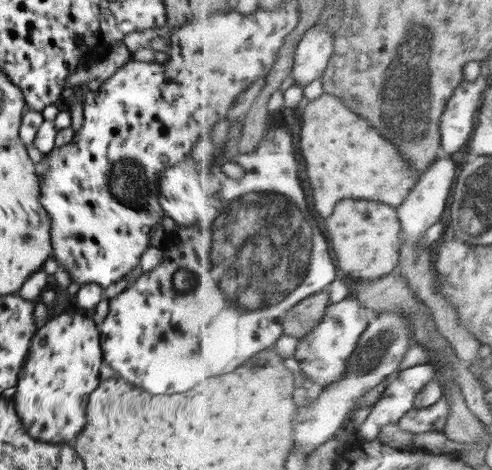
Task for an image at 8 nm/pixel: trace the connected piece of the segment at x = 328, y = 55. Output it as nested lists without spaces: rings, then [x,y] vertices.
[[[317,24],[304,34],[295,52],[292,76],[296,84],[309,86],[317,78],[325,77],[324,72],[334,55],[334,35],[325,24]]]

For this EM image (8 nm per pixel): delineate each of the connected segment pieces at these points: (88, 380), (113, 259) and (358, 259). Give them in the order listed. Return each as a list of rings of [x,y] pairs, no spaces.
[[[59,314],[33,333],[27,356],[11,397],[15,413],[28,435],[46,443],[71,444],[85,424],[85,400],[97,388],[102,352],[93,319]]]
[[[291,2],[287,8],[283,8],[283,4],[281,4],[281,8],[279,10],[265,10],[265,8],[258,8],[251,13],[248,14],[241,14],[237,11],[233,11],[229,8],[227,12],[217,12],[217,14],[213,14],[209,20],[207,18],[201,18],[201,20],[193,20],[193,22],[189,22],[189,24],[183,24],[181,28],[173,28],[171,32],[168,33],[167,39],[169,39],[169,50],[167,52],[168,61],[164,64],[161,63],[153,63],[153,62],[145,62],[145,61],[134,61],[133,59],[129,59],[125,64],[123,64],[119,69],[116,70],[114,74],[111,74],[109,78],[101,82],[101,84],[98,86],[98,89],[96,91],[88,90],[85,94],[80,94],[81,96],[81,102],[82,102],[82,124],[81,127],[75,132],[74,138],[68,143],[65,144],[65,146],[59,146],[57,148],[53,147],[49,152],[47,152],[44,155],[44,158],[46,160],[46,164],[48,167],[47,173],[43,177],[39,177],[38,179],[38,185],[39,185],[39,203],[41,203],[41,206],[43,209],[45,209],[45,212],[47,213],[47,217],[49,217],[49,229],[50,229],[50,244],[51,244],[51,256],[56,261],[56,264],[58,268],[64,268],[69,273],[69,277],[71,282],[77,282],[79,285],[84,284],[97,284],[97,286],[101,288],[105,288],[106,286],[109,286],[110,284],[113,284],[114,282],[117,282],[117,280],[123,278],[131,269],[135,268],[135,265],[138,264],[139,258],[141,254],[145,251],[147,248],[148,241],[150,238],[151,230],[153,226],[155,226],[157,223],[161,222],[161,219],[163,219],[163,210],[161,210],[161,207],[159,206],[159,190],[157,190],[157,178],[159,174],[162,174],[162,171],[165,168],[169,168],[176,164],[176,162],[179,162],[183,157],[190,156],[191,149],[193,149],[193,145],[195,142],[198,141],[198,138],[201,137],[207,137],[209,141],[209,137],[221,137],[224,133],[226,133],[226,123],[227,123],[227,117],[228,114],[233,109],[233,106],[237,102],[237,99],[239,96],[242,96],[243,91],[249,87],[251,84],[255,84],[255,81],[257,79],[264,77],[266,74],[269,74],[271,72],[271,66],[275,64],[275,61],[277,60],[277,54],[279,54],[279,48],[283,46],[283,42],[285,42],[285,36],[287,34],[291,34],[295,28],[297,28],[297,24],[299,24],[299,10],[298,10],[298,2]]]
[[[343,200],[335,208],[335,214],[327,220],[327,232],[331,236],[339,268],[351,276],[369,281],[387,276],[400,264],[403,246],[402,222],[398,207],[369,200]]]

